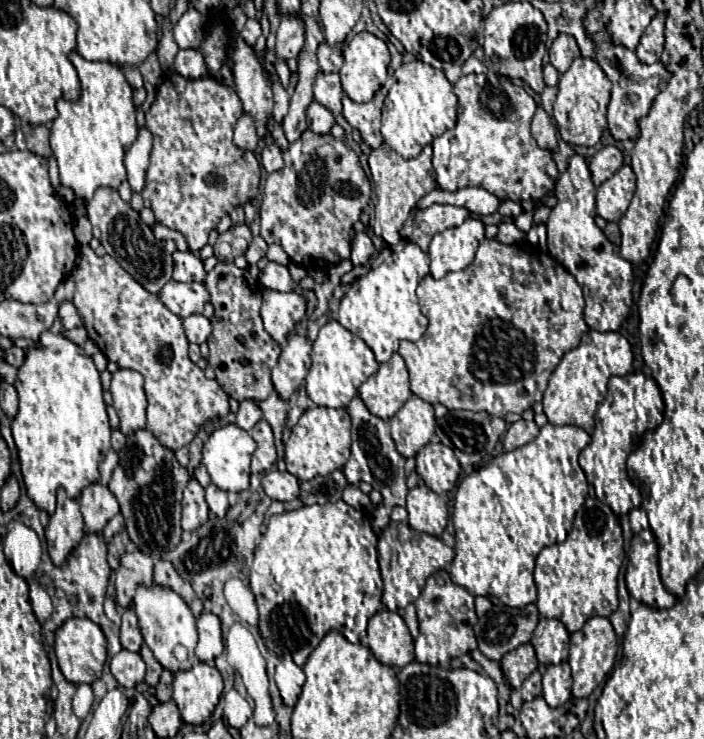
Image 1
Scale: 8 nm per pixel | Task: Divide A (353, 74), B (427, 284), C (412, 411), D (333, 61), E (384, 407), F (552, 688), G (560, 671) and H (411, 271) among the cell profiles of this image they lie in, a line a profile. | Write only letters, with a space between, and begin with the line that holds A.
A
B
C
D
E
F G
H

